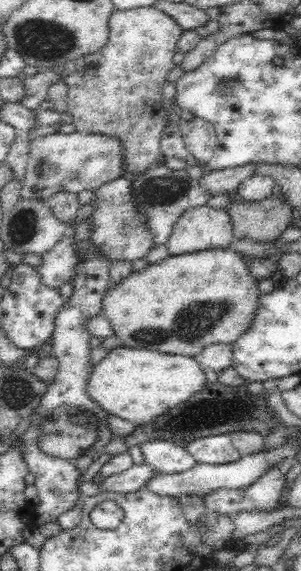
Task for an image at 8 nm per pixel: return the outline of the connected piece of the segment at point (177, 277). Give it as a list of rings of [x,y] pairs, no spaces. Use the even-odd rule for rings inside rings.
[[[228,248],[206,249],[195,253],[186,253],[183,255],[170,256],[160,263],[149,264],[142,271],[134,271],[130,276],[125,277],[122,281],[112,284],[104,294],[101,303],[101,315],[104,316],[112,326],[113,333],[122,341],[122,345],[134,349],[150,349],[169,354],[180,354],[186,357],[195,357],[207,345],[210,344],[231,344],[248,326],[252,323],[255,311],[259,310],[260,290],[255,282],[256,278],[250,274],[248,266],[244,264],[244,255],[230,251]]]

